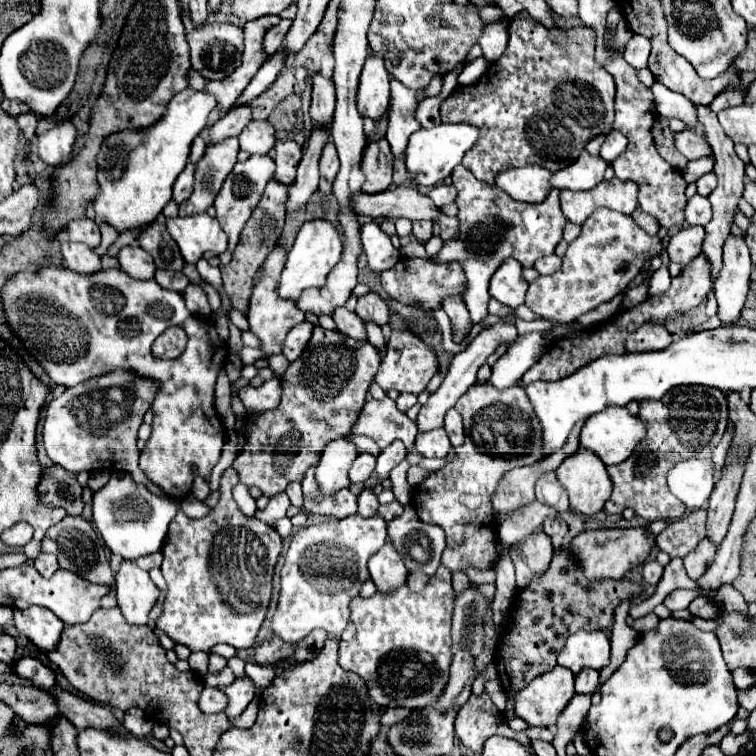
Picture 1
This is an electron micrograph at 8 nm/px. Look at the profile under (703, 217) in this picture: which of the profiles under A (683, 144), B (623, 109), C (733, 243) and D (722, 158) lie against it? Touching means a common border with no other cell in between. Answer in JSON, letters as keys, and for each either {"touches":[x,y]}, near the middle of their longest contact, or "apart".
{"A":"apart","B":{"touches":[685,208]},"C":"apart","D":{"touches":[712,210]}}

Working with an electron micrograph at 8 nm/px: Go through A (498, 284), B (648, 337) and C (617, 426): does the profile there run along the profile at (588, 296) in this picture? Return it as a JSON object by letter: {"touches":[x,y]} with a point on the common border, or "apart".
{"A":{"touches":[525,293]},"B":"apart","C":"apart"}

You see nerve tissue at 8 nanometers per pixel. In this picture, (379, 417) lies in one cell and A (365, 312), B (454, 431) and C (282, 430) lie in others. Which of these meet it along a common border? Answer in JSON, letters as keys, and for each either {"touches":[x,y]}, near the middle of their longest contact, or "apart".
{"A":"apart","B":"apart","C":{"touches":[357,415]}}

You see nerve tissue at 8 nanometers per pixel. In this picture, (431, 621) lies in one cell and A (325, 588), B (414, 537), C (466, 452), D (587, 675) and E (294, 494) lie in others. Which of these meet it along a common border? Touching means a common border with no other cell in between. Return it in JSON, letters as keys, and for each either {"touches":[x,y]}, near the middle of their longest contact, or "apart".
{"A":{"touches":[349,607]},"B":{"touches":[434,572]},"C":{"touches":[447,567]},"D":"apart","E":"apart"}

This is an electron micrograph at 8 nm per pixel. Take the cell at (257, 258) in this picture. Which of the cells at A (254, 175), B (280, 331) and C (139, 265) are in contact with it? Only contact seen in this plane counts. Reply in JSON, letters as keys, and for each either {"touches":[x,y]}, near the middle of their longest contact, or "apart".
{"A":{"touches":[246,223]},"B":{"touches":[268,253]},"C":"apart"}

